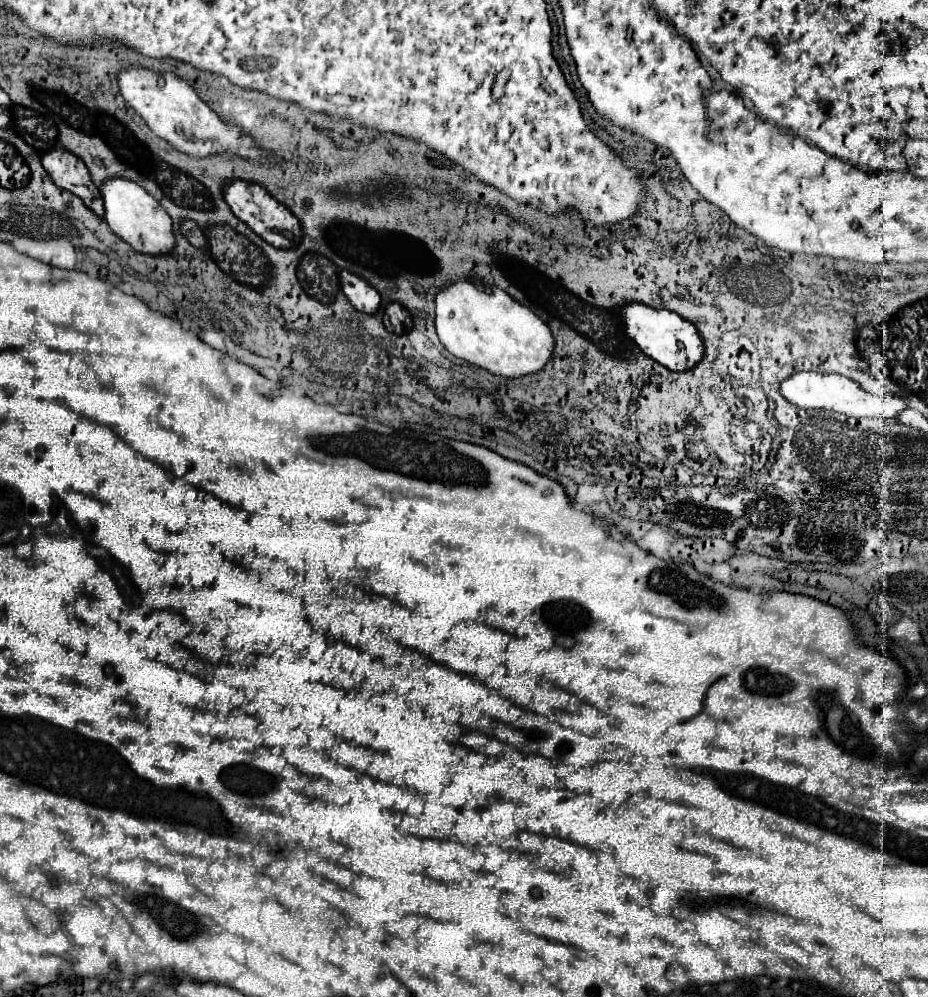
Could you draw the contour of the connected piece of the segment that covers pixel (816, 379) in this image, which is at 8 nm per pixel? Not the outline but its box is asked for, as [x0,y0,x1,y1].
[779,372,907,418]

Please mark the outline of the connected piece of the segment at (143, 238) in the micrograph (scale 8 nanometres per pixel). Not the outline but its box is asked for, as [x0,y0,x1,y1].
[99,178,175,254]

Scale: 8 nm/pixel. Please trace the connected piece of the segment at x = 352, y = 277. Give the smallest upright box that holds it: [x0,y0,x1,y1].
[339,270,381,314]

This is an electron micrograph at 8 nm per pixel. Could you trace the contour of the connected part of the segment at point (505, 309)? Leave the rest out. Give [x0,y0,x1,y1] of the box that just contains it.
[435,278,553,378]

